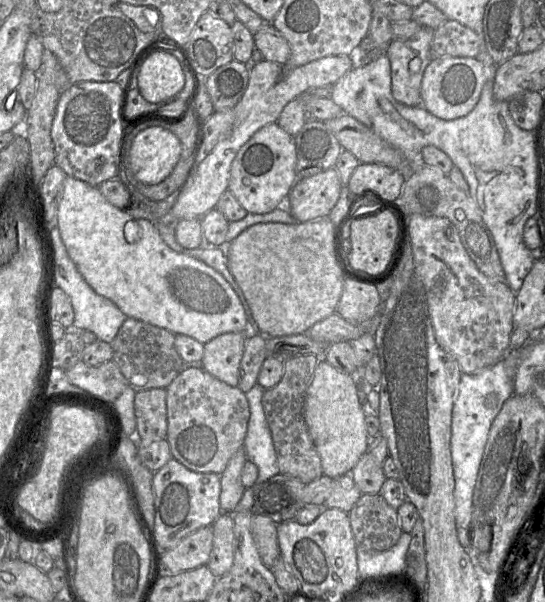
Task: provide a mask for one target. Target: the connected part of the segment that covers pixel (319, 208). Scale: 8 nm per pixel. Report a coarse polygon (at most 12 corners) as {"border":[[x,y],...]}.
{"border":[[335,168],[300,179],[286,207],[297,222],[328,217],[343,187]]}

